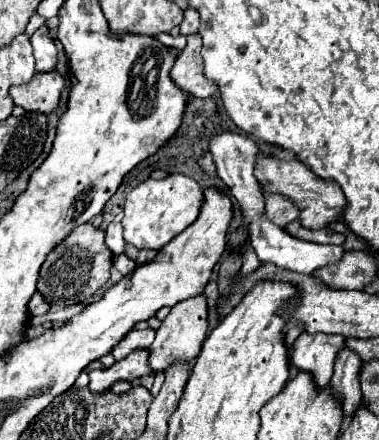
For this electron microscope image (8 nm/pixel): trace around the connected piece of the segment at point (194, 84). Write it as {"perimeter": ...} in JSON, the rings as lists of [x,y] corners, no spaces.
{"perimeter":[[[200,34],[188,36],[188,44],[182,50],[182,54],[178,56],[170,76],[188,94],[194,94],[198,98],[206,98],[206,96],[212,96],[218,90],[218,86],[214,80],[206,78],[202,72],[200,48],[202,48]]]}

